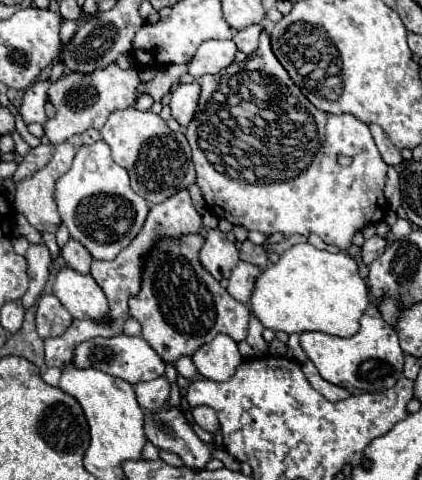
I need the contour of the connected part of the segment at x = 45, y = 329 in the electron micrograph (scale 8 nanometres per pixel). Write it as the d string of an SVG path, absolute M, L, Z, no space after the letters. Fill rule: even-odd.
M55 294L41 296L37 302L37 334L45 338L55 338L61 336L69 324L71 324L71 314L67 308L59 302Z

